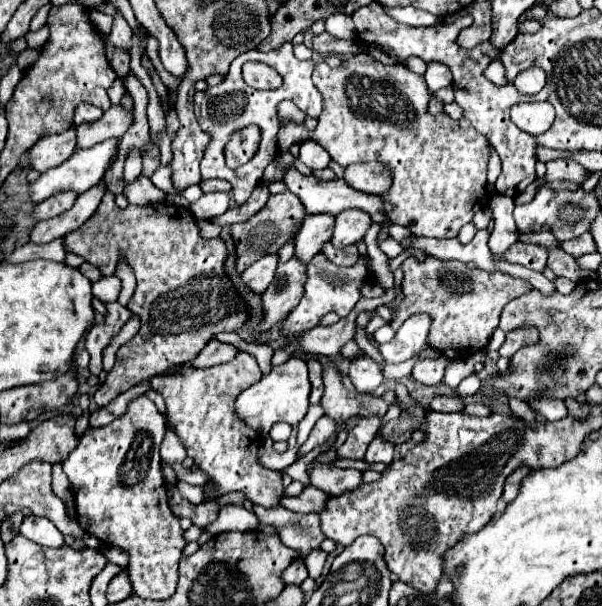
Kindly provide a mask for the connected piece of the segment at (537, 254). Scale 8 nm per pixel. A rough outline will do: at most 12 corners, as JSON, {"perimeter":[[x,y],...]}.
{"perimeter":[[514,243],[500,257],[534,271],[546,267],[548,247]]}

